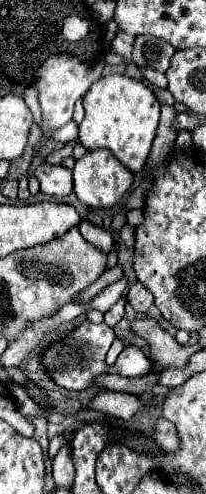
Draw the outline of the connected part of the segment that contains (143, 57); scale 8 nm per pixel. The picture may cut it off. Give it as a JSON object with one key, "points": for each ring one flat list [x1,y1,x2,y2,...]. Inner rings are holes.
{"points":[[137,35,133,43,133,63,139,67,151,67,161,73,169,69,169,61,175,49,153,35]]}

